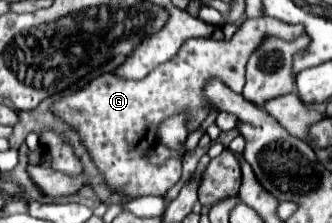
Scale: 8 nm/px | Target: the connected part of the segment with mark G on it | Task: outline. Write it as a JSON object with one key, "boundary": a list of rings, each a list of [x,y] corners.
{"boundary":[[[270,16],[248,18],[234,34],[232,40],[216,42],[212,38],[188,38],[178,54],[168,62],[154,68],[142,80],[124,80],[114,74],[102,74],[80,90],[74,90],[66,96],[60,96],[50,112],[60,116],[68,126],[72,126],[80,134],[80,142],[88,150],[94,166],[102,172],[108,188],[114,194],[122,196],[122,204],[144,196],[164,196],[168,188],[172,188],[182,174],[182,160],[168,158],[164,164],[156,166],[148,162],[148,154],[158,144],[158,124],[174,114],[186,116],[186,128],[196,130],[202,120],[208,116],[204,86],[210,78],[218,78],[234,92],[242,92],[244,88],[244,70],[248,62],[248,54],[256,50],[262,38],[274,34],[284,40],[292,40],[304,32],[302,26],[290,26]]]}

